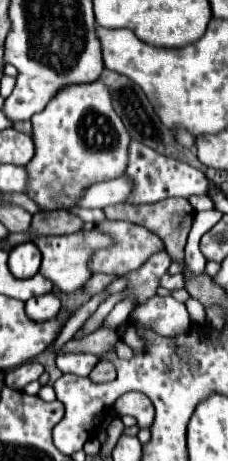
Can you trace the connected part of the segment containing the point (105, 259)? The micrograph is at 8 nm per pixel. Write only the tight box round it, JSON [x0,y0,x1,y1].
[89,219,163,275]

